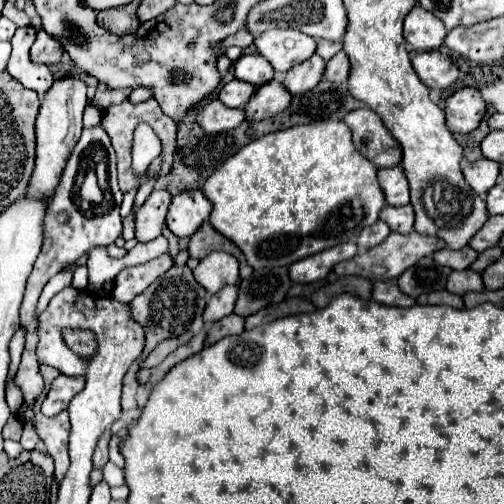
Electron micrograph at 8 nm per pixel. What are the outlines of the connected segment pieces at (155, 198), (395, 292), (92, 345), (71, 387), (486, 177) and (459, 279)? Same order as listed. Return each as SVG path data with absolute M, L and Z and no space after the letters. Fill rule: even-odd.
M166 189L152 191L152 195L136 213L136 239L140 243L148 243L162 233L170 203L172 203L172 195Z
M396 279L390 281L376 281L372 289L372 299L382 305L396 305L396 307L410 307L416 305L416 299L406 297L406 293L400 291Z
M64 329L62 339L84 361L92 359L96 353L96 335L88 329Z
M64 375L56 377L48 389L44 403L42 403L42 413L44 415L58 415L62 409L68 407L70 399L78 391L84 389L84 385L86 385L86 381L82 375L80 377L64 377ZM60 379L64 379L64 381L60 381Z
M480 157L478 161L470 163L466 169L464 169L464 177L468 181L468 185L476 191L476 193L486 193L490 187L496 185L498 181L498 175L500 175L500 163L496 161L490 161L486 157Z
M474 269L452 271L448 277L448 283L446 283L446 289L456 295L466 295L468 291L482 291L484 281L482 281L482 275L476 273Z

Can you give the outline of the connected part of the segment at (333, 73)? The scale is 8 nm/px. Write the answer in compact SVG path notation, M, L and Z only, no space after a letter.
M340 51L326 63L324 77L328 81L342 83L342 81L348 81L348 75L350 75L350 59L348 59L348 55L344 51Z

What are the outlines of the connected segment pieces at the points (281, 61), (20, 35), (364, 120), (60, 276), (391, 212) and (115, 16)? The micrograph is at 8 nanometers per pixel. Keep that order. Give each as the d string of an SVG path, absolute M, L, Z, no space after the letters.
M274 29L256 37L258 53L264 55L272 67L280 73L290 71L300 61L306 61L316 51L316 41L312 37L294 29Z
M20 27L14 37L12 37L12 55L8 59L6 71L20 81L26 89L34 89L40 97L52 87L54 77L46 65L34 63L30 59L30 47L36 39L36 29L34 27Z
M368 107L350 111L344 121L352 129L356 149L376 167L396 167L402 163L402 147L386 129L382 119Z
M73 269L67 272L59 272L52 277L43 288L37 303L37 314L41 314L47 307L50 299L65 287L71 285Z
M386 205L380 211L380 219L396 233L406 235L414 229L414 209L412 209L412 205L402 205L402 207Z
M126 5L100 13L98 21L100 21L100 27L112 33L130 33L132 29L138 27L138 21L126 21Z

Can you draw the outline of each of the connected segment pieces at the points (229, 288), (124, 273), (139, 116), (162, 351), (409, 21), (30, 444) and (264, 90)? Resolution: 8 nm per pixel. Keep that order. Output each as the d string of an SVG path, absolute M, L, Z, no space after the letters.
M226 285L218 293L214 293L206 305L204 311L204 323L210 325L214 321L220 321L222 317L230 315L234 311L234 303L238 299L238 285Z
M166 251L162 257L156 257L144 265L122 269L112 285L112 297L120 303L130 303L138 293L142 293L156 277L164 275L174 265L174 257Z
M128 99L120 105L112 105L108 109L104 109L104 117L102 117L102 125L104 129L108 131L110 139L112 139L112 147L116 149L116 155L118 155L118 183L120 183L120 191L122 193L128 193L136 187L140 187L142 183L146 183L148 175L136 175L134 169L132 169L132 137L134 137L134 129L140 125L140 123L148 123L154 131L158 131L158 137L160 137L160 143L162 143L162 165L160 165L160 171L158 171L158 179L164 177L170 169L172 169L172 159L174 159L174 151L176 151L176 123L166 117L158 103L154 99L148 99L144 103L138 103L138 105L132 105Z
M184 333L182 337L176 337L176 339L164 339L164 341L160 341L160 345L156 345L156 349L140 363L140 369L144 367L144 369L154 369L154 367L158 367L178 345L182 345L182 343L186 343L188 339L190 339L192 335L190 333Z
M414 5L404 19L404 37L414 51L432 51L444 43L446 25L430 11Z
M26 411L26 419L28 419L28 425L24 427L24 433L22 433L20 445L22 445L26 451L30 451L30 449L36 447L36 443L38 443L40 439L36 437L36 431L34 431L34 427L32 427L32 411Z
M272 79L270 83L256 89L256 93L250 97L246 109L246 119L250 121L262 121L276 113L282 113L290 105L292 95L284 87L282 81Z

